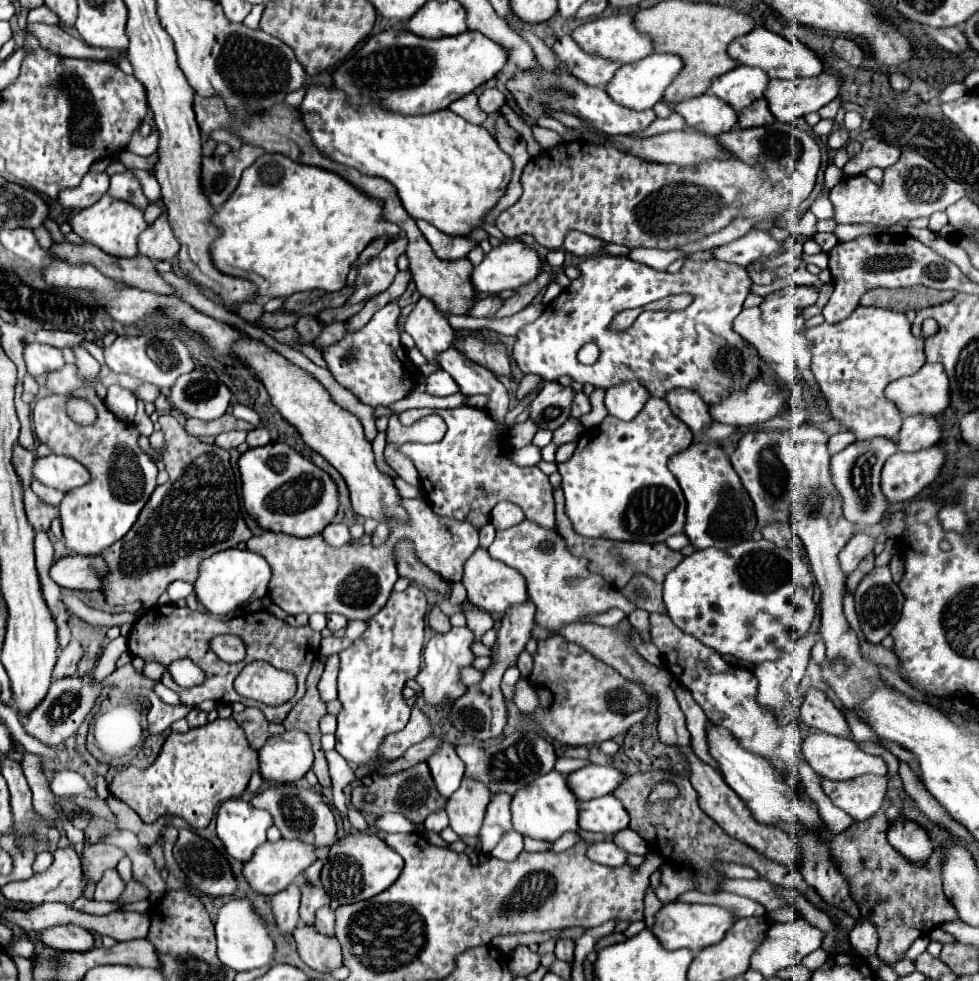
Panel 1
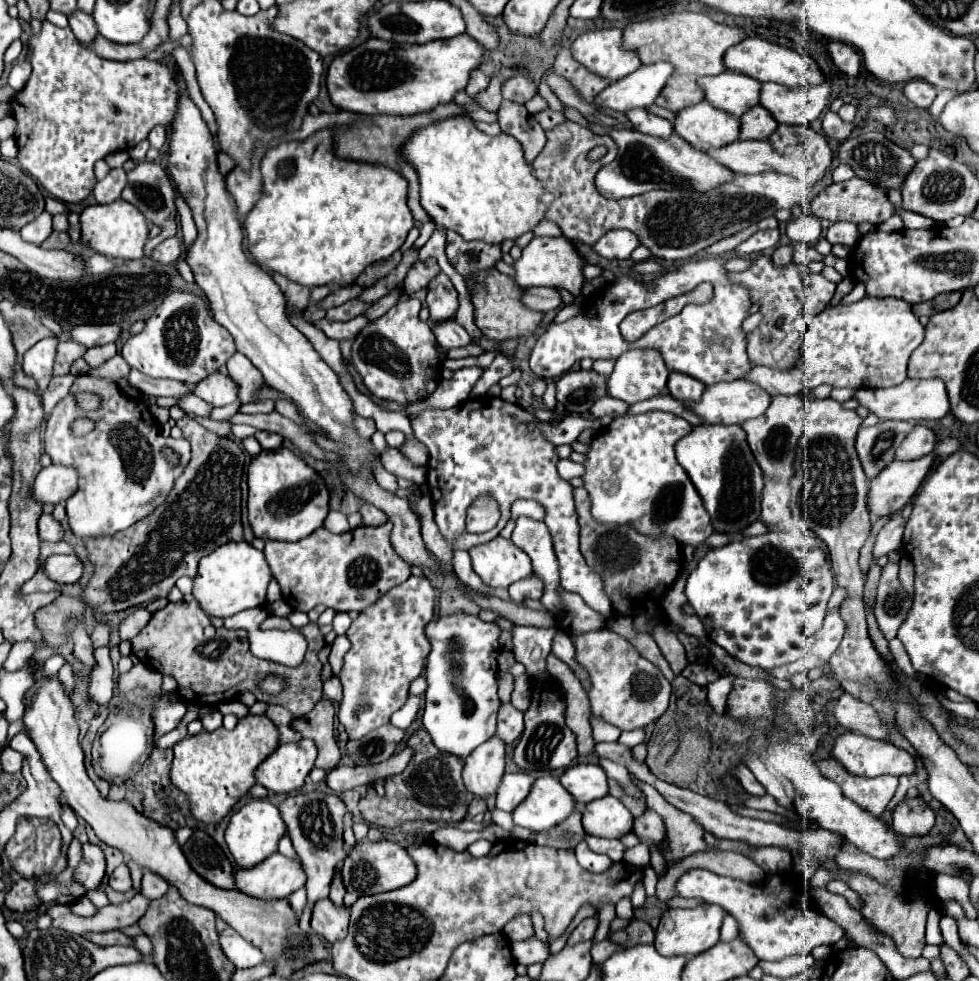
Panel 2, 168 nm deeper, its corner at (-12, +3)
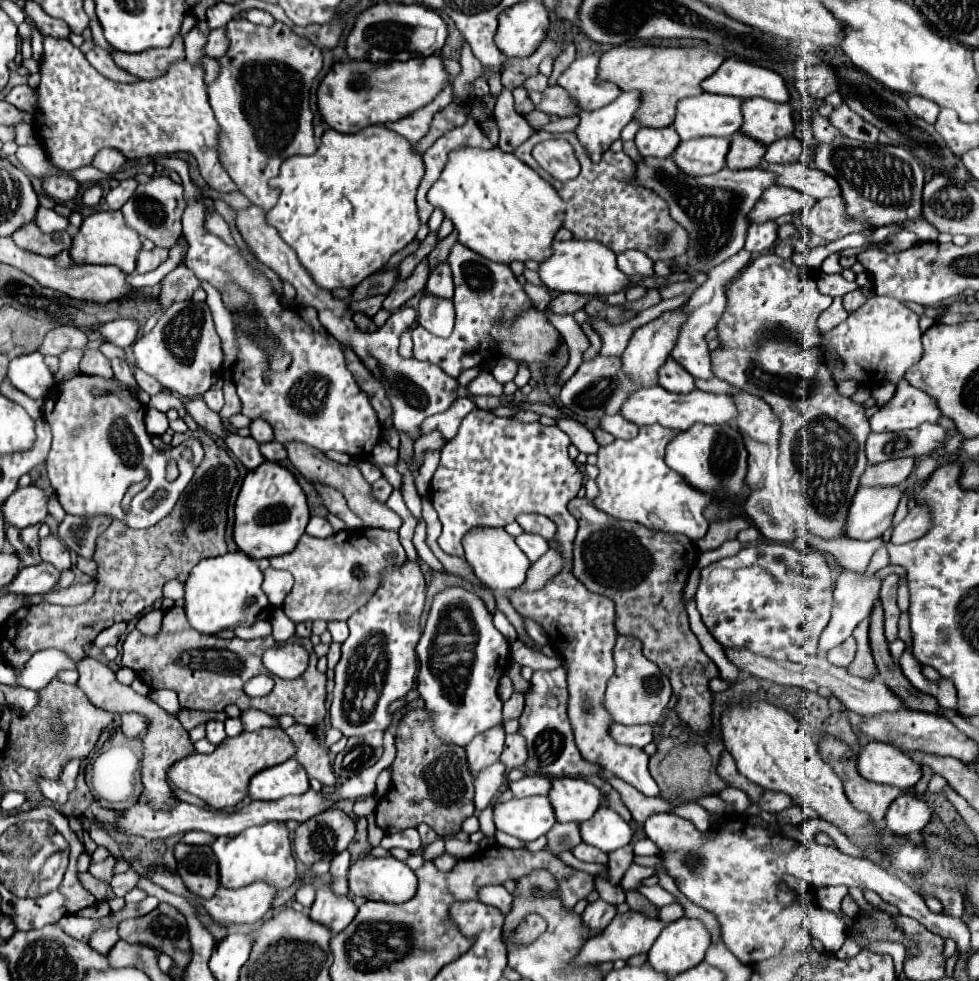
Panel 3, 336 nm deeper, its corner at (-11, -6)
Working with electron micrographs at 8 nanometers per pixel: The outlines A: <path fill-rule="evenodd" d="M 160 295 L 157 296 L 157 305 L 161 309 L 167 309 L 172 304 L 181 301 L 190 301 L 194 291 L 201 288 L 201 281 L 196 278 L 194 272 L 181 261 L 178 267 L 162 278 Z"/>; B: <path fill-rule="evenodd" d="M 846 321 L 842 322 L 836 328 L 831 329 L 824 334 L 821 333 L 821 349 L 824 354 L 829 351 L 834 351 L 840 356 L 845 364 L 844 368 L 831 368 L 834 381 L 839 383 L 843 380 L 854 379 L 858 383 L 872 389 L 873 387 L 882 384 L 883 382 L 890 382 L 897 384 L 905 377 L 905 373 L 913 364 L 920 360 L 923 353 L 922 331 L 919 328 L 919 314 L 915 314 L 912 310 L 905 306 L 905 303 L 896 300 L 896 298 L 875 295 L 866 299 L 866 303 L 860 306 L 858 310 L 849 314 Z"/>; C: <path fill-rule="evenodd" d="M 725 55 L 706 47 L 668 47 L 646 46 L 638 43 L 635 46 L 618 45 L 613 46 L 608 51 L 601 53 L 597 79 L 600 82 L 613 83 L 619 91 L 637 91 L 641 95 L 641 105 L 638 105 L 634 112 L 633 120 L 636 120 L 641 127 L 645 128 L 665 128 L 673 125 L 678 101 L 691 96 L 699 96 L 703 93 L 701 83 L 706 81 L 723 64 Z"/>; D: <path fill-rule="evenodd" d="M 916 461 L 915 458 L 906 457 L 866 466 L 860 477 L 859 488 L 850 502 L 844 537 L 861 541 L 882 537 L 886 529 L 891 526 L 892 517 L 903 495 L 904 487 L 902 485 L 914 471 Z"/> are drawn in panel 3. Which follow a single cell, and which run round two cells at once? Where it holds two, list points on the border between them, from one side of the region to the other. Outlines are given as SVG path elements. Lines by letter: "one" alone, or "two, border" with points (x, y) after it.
A: one
B: one
C: one
D: two, border (901, 485), (880, 486), (859, 486)

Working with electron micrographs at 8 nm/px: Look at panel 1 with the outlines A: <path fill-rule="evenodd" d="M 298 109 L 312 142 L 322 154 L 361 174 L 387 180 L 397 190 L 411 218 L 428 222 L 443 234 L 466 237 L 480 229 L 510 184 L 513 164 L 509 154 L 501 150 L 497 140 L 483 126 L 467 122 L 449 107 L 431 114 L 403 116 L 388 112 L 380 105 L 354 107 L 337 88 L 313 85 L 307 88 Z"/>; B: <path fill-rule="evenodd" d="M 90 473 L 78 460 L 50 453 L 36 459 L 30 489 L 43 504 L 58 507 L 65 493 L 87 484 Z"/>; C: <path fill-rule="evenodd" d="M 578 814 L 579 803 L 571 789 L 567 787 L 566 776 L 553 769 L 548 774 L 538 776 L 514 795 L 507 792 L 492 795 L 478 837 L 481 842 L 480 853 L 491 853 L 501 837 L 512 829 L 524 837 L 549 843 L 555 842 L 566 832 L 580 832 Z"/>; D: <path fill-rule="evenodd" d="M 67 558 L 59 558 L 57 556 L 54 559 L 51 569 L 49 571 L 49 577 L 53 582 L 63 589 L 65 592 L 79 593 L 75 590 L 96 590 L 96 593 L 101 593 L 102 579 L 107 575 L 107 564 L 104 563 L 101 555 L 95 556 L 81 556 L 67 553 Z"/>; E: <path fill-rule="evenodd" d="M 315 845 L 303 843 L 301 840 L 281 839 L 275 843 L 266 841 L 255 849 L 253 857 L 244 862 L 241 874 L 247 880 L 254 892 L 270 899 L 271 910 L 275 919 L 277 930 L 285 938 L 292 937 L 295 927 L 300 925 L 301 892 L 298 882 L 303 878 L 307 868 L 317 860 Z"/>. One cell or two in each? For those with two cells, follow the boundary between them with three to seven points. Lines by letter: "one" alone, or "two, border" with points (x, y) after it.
A: one
B: two, border (32, 479), (36, 479), (41, 484), (64, 493)
C: two, border (513, 795), (509, 806), (511, 814), (510, 823), (513, 828)
D: one
E: two, border (297, 882), (290, 883), (269, 898)

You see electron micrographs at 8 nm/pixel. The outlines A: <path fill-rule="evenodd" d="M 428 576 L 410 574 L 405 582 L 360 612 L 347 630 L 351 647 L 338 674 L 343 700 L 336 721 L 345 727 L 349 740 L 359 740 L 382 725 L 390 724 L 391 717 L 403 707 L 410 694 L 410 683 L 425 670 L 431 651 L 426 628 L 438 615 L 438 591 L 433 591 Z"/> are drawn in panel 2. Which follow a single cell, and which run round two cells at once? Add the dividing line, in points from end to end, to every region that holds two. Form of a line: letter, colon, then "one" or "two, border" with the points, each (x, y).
A: one

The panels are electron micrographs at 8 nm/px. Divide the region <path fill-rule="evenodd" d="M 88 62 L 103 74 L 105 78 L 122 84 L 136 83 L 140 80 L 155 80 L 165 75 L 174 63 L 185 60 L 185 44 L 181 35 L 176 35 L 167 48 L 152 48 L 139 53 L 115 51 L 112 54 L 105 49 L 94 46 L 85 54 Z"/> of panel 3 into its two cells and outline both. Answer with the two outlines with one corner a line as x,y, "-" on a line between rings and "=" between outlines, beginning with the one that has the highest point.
176,35
171,42
171,46
167,46
167,48
152,48
139,53
115,51
111,54
111,57
114,59
115,65
126,70
127,73
133,74
134,77
140,80
155,80
165,75
174,63
185,60
185,44
183,37
=
95,45
89,52
87,52
87,54
85,54
85,56
94,68
97,68
105,78
109,78
110,80
113,80
113,82
130,84
140,81
140,79
134,77
133,74
129,74
126,70
115,65
111,54
106,52
103,48
99,48

